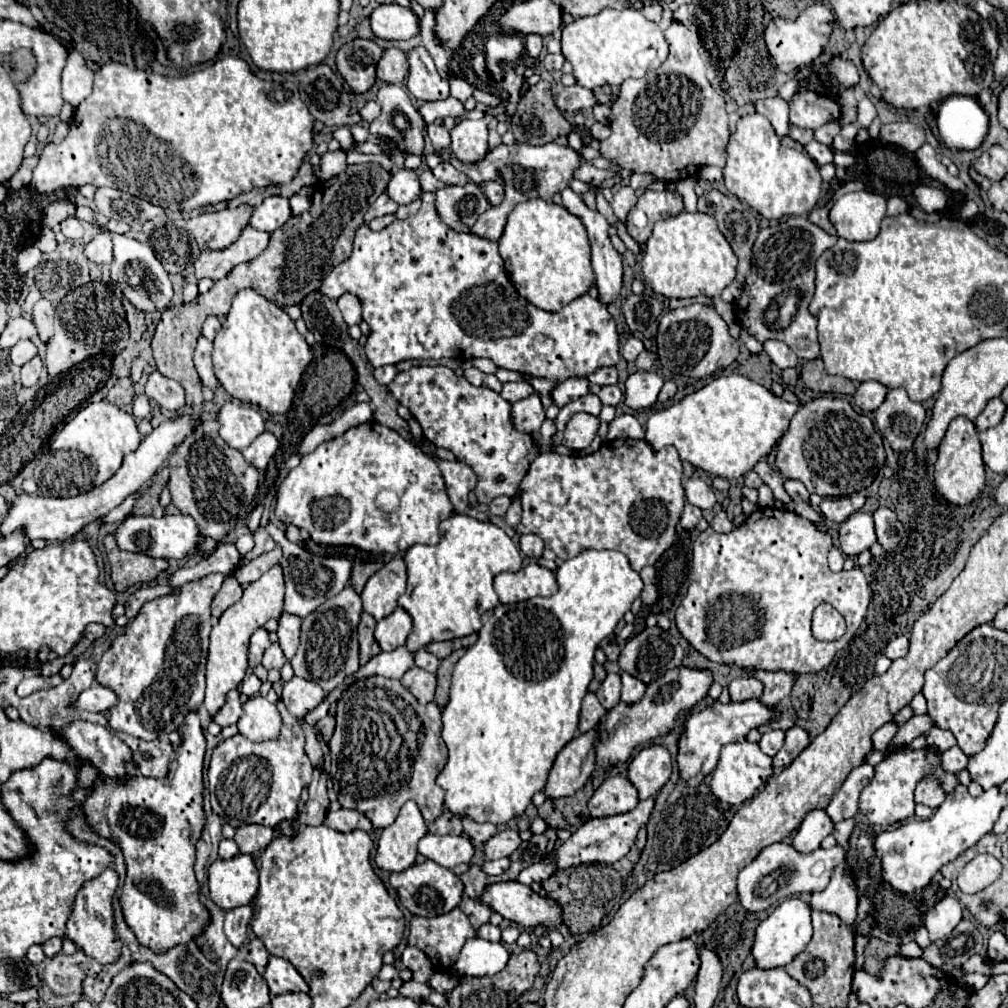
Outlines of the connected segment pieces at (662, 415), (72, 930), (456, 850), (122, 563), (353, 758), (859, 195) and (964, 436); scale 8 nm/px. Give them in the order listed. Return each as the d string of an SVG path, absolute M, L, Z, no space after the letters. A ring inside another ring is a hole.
M723 375L679 403L651 415L645 429L645 441L653 449L673 445L681 461L689 461L705 473L739 479L751 471L759 459L771 453L797 409L795 403L773 395L769 389L743 375Z
M109 867L97 879L87 883L75 897L73 913L67 921L67 937L89 957L99 961L101 965L109 965L121 957L121 939L115 929L113 917L113 895L119 885L119 873Z
M427 833L419 841L419 853L425 859L435 861L441 867L453 869L459 863L469 863L473 857L473 845L467 835L431 835Z
M107 535L103 545L107 551L107 559L111 563L111 581L115 585L115 591L125 591L133 585L153 583L157 575L167 569L165 559L153 559L141 553L121 551L115 545L113 535Z
M379 675L365 677L349 685L349 689L339 697L335 711L335 731L329 741L331 759L339 771L339 803L343 809L357 809L363 813L375 829L385 829L391 825L401 809L401 805L413 799L427 823L433 823L443 811L443 795L445 791L435 783L437 775L445 767L447 747L441 739L441 709L433 703L409 707L411 711L401 715L383 713L379 709ZM399 727L411 727L411 735L405 735L403 743L399 743Z
M857 191L857 193L845 193L831 209L829 221L837 229L837 235L847 241L871 241L879 233L881 219L885 217L887 201L885 197L869 191Z
M957 417L949 425L937 451L939 453L937 453L933 477L935 477L935 487L941 493L941 497L947 503L953 503L957 507L965 507L971 501L975 501L985 487L985 463L981 459L981 443L979 443L973 421L965 417Z

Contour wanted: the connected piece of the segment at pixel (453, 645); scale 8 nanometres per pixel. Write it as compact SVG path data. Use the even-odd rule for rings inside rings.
M469 635L469 637L463 637L463 639L441 641L441 643L429 643L425 649L427 649L429 653L433 653L435 657L445 659L445 657L451 655L455 649L459 649L459 647L471 647L475 641L477 641L477 635Z

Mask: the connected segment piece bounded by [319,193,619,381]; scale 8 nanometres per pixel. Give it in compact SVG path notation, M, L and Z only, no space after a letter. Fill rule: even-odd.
M423 193L421 209L405 221L393 221L381 231L371 231L367 225L361 225L355 233L351 257L331 269L319 291L329 299L337 299L343 293L359 297L363 317L371 327L365 351L373 367L395 365L403 359L455 357L467 361L487 357L501 369L511 369L529 377L565 381L573 375L587 377L595 369L617 365L619 361L619 333L605 303L581 295L559 313L549 313L531 305L517 293L503 269L497 243L473 233L449 229L437 215L433 193Z

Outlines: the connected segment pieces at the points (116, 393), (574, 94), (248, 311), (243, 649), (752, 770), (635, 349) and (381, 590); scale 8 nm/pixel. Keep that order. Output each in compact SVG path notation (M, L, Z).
M123 379L123 383L115 383L107 393L107 401L117 405L117 407L123 407L123 405L131 403L133 397L135 397L135 391L133 391L131 379Z
M573 85L573 87L563 87L559 91L559 95L555 97L555 103L563 113L577 113L577 111L585 111L585 109L595 107L597 99L591 89L585 89L581 85Z
M253 289L237 293L213 345L215 375L227 393L271 415L283 415L291 409L295 389L311 359L311 347L281 307Z
M279 565L271 567L267 573L261 575L255 583L251 583L245 591L241 601L231 605L219 619L219 623L211 631L211 643L209 643L209 655L207 655L207 691L203 705L207 707L209 715L215 715L223 703L225 695L231 689L237 689L239 683L245 677L247 671L247 649L249 649L249 637L253 631L263 627L271 617L281 617L283 613L283 595L285 595L285 583L283 583L283 571Z
M741 741L741 743L731 743L725 745L721 751L721 759L717 763L717 769L711 775L711 791L715 797L719 797L725 803L731 805L741 805L743 801L751 799L753 793L767 781L767 777L773 773L773 759L765 755L757 743Z
M629 335L629 339L625 341L625 345L623 345L623 349L621 349L621 355L623 355L627 361L635 361L635 357L637 357L641 351L643 351L641 339Z
M395 557L367 581L361 593L363 611L373 615L377 621L387 617L397 607L397 599L405 593L405 585L407 565L403 557Z

